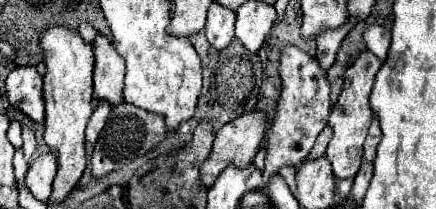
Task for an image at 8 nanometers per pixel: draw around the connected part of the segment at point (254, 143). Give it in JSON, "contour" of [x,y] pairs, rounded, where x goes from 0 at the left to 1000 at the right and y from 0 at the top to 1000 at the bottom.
{"contour":[[[583,522],[573,541],[560,541],[541,569],[532,569],[528,589],[518,589],[509,617],[500,617],[495,636],[495,665],[491,665],[491,703],[486,703],[486,732],[482,751],[468,770],[463,789],[463,876],[472,895],[486,895],[491,866],[500,856],[500,837],[518,809],[518,789],[537,780],[546,799],[555,789],[573,789],[578,761],[587,751],[592,713],[596,713],[596,684],[606,665],[606,636],[610,636],[610,608],[615,608],[615,560],[606,531],[596,522]]]}

